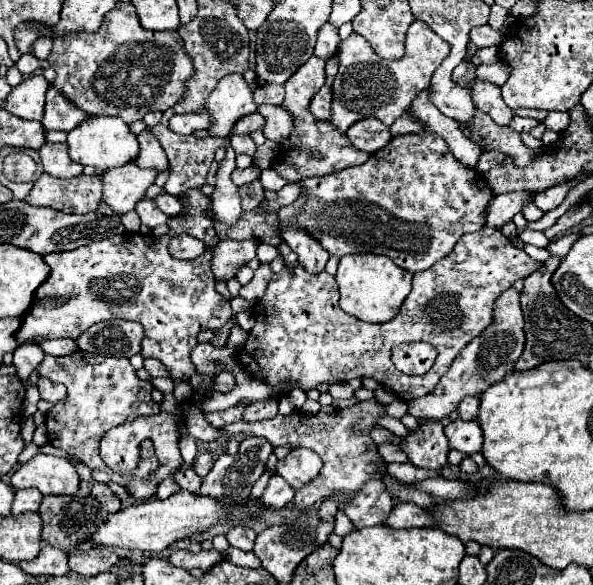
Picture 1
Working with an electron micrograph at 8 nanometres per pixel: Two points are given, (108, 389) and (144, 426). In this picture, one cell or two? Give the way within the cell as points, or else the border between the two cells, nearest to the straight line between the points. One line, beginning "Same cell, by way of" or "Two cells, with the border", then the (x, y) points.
Two cells, with the border (107, 466), (101, 457), (99, 449), (100, 440), (103, 438), (103, 435), (128, 420), (135, 420), (139, 417), (152, 417), (161, 412)

